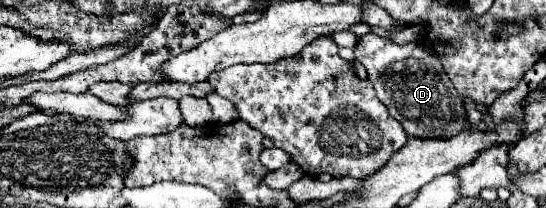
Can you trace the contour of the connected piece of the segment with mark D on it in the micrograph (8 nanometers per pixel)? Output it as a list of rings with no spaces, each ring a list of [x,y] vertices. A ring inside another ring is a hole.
[[[367,33],[355,47],[355,59],[367,69],[367,79],[373,83],[377,97],[409,137],[449,139],[467,129],[469,119],[463,101],[427,43],[413,41],[401,47],[375,33]]]

